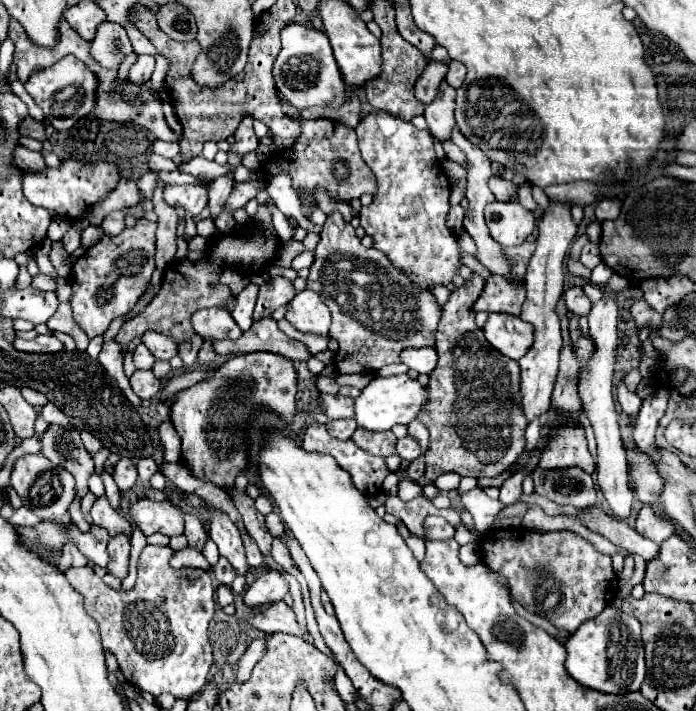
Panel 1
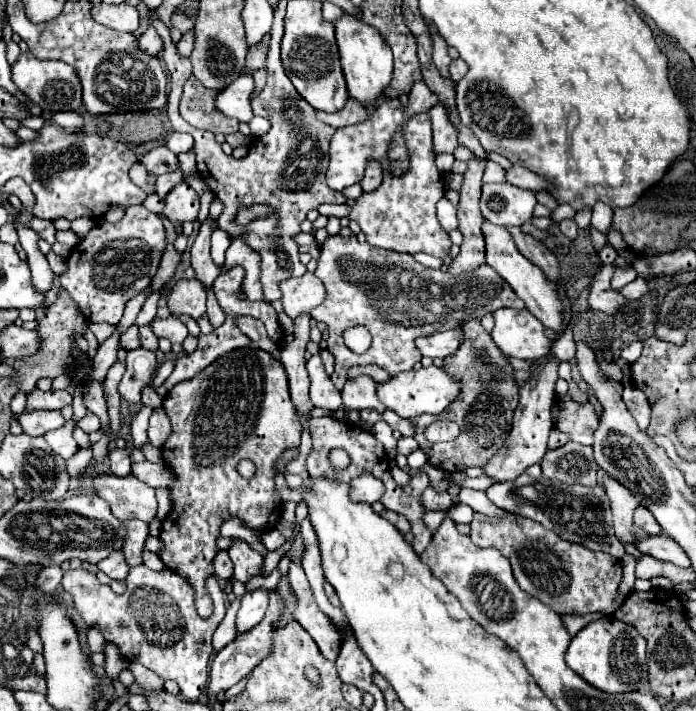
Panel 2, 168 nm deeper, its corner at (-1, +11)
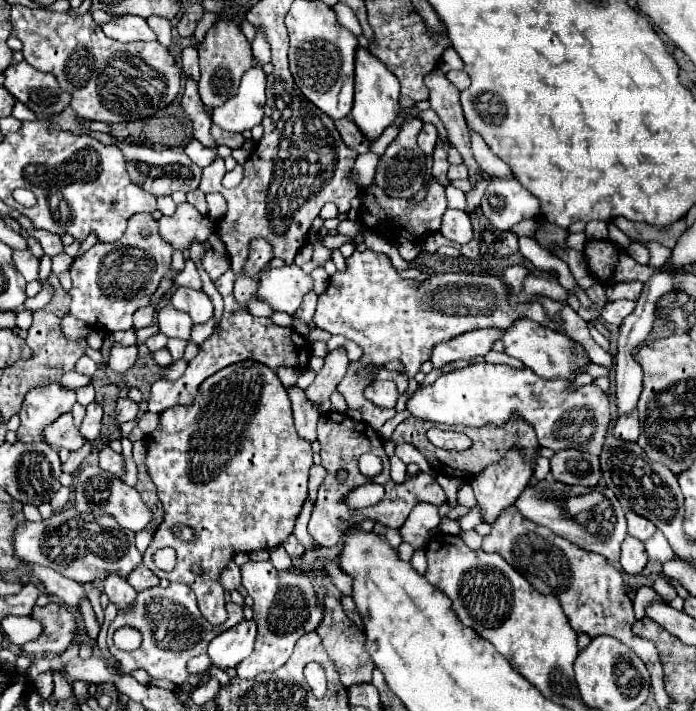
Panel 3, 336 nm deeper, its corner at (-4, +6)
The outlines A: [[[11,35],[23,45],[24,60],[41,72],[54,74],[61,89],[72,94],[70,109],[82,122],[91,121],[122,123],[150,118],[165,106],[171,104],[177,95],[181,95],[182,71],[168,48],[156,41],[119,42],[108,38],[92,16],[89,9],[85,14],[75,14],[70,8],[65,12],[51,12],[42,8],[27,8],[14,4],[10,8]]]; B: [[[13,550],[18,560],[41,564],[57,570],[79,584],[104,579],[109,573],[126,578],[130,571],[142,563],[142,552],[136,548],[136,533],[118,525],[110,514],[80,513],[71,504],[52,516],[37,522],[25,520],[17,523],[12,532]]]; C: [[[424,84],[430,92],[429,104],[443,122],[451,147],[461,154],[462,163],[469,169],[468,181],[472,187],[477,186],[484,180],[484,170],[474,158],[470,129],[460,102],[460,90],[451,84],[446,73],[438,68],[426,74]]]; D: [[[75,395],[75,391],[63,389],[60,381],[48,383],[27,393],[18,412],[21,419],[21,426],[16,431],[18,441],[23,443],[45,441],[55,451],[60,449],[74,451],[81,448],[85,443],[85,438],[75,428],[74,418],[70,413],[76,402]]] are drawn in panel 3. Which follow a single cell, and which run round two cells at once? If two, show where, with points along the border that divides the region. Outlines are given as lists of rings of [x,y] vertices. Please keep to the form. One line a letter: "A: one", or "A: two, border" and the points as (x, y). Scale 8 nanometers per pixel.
A: one
B: one
C: one
D: two, border (69, 413), (67, 411), (61, 413), (41, 431), (44, 440)

